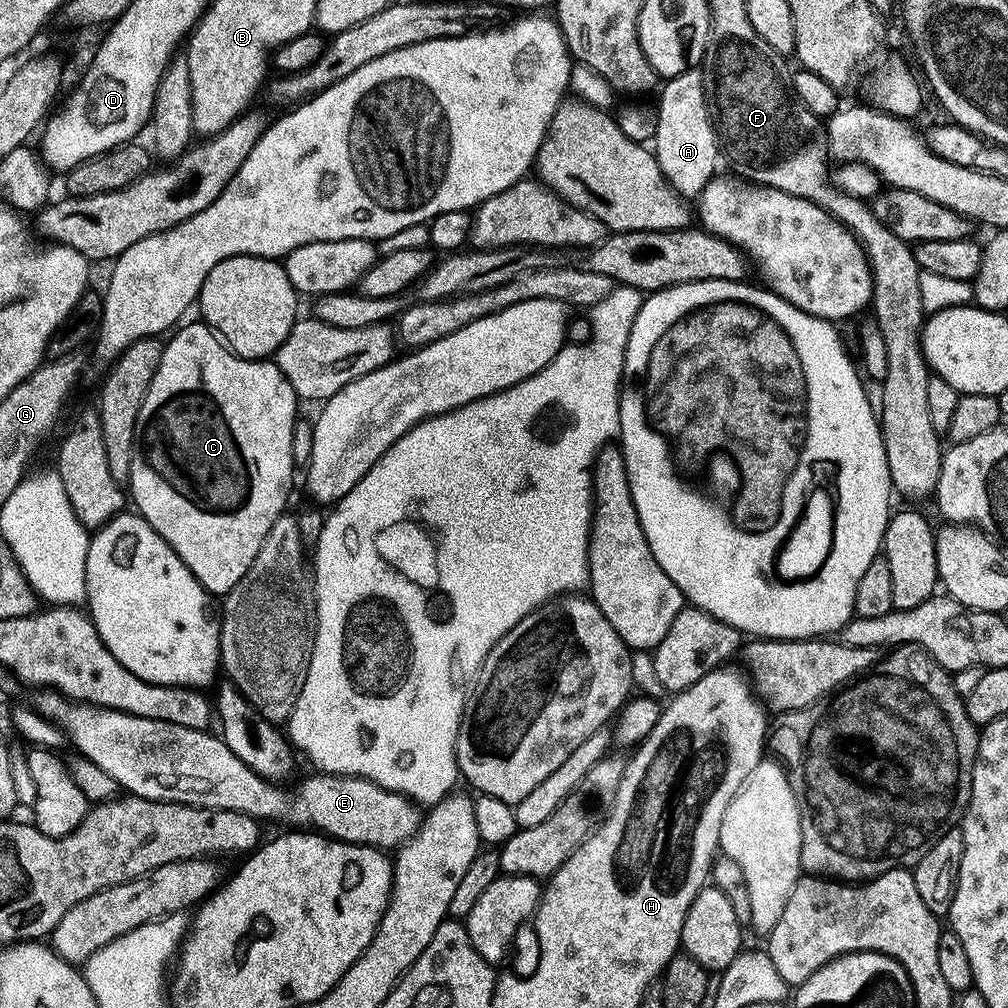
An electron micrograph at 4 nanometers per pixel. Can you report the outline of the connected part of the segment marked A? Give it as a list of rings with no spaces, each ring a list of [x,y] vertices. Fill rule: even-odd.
[[[689,70],[671,77],[664,89],[661,87],[660,108],[655,109],[656,131],[654,137],[654,151],[661,174],[668,179],[668,185],[677,192],[681,198],[699,197],[700,192],[717,175],[717,162],[721,159],[720,146],[716,142],[716,131],[708,117],[708,103],[704,100],[704,78],[699,71]]]

